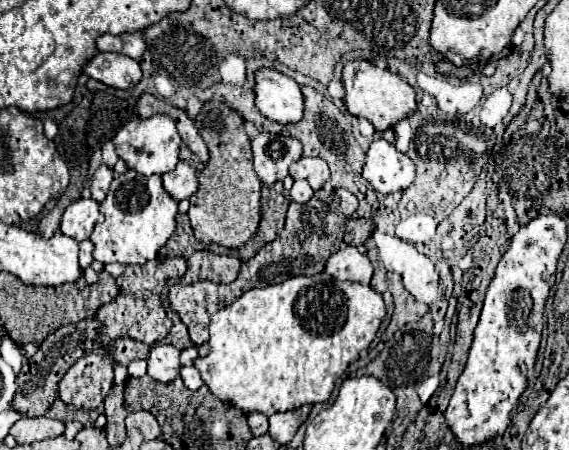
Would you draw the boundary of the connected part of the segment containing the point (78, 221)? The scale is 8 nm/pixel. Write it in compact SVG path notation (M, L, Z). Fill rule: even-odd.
M78 199L66 207L60 221L60 231L76 241L84 241L90 237L98 217L98 203L94 199Z

